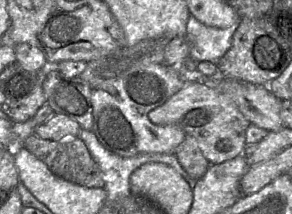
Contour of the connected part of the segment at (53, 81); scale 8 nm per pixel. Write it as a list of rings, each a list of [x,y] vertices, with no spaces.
[[[53,70],[46,75],[43,89],[46,101],[55,113],[77,121],[83,130],[93,130],[91,88],[81,79],[68,78],[59,70]]]

